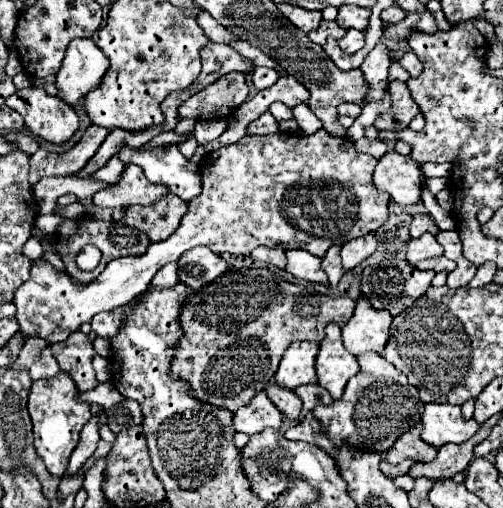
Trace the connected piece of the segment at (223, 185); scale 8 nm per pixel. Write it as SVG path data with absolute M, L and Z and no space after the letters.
M324 128L314 132L312 136L296 136L296 134L268 134L268 136L244 136L236 144L222 146L214 152L208 152L200 162L202 172L202 194L188 202L188 212L182 218L178 230L166 238L164 242L150 244L142 256L124 256L112 260L102 274L84 288L76 288L66 272L54 270L46 260L38 258L32 264L30 280L24 282L16 296L16 318L20 330L26 338L40 336L50 344L62 342L76 332L80 324L90 322L94 314L104 310L114 310L116 306L126 304L130 298L146 292L154 274L168 262L176 262L186 250L194 246L206 246L216 254L250 254L256 246L280 246L284 250L302 248L314 256L324 256L332 244L346 244L352 238L364 236L380 228L388 218L388 202L390 194L382 192L372 182L372 172L376 166L376 158L370 154L360 154L354 150L352 140L330 136Z

